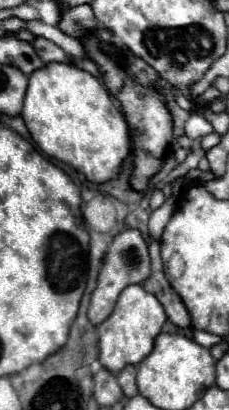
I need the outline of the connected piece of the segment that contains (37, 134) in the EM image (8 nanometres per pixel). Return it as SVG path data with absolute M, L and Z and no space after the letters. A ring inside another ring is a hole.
M49 62L29 76L29 86L27 86L21 116L25 120L27 130L31 132L31 138L47 156L75 166L91 182L101 184L115 178L121 162L129 156L129 148L131 148L129 126L117 102L113 100L109 90L103 86L103 82L99 82L99 78L77 68L73 62Z

